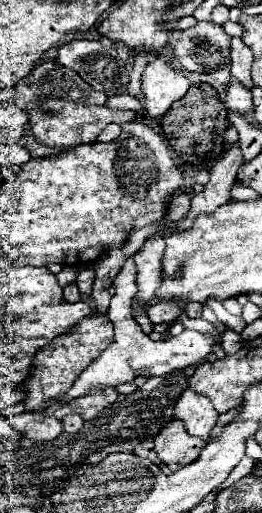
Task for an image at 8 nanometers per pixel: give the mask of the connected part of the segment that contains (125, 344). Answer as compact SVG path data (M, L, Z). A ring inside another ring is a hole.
M127 259L123 269L119 271L119 275L113 281L115 285L115 295L111 299L107 317L111 319L111 323L115 325L115 337L113 343L93 361L93 365L89 365L79 379L73 383L71 391L63 397L63 401L75 399L79 395L85 395L89 389L99 389L99 387L117 387L121 383L128 383L134 380L137 375L167 375L171 371L179 371L179 369L187 369L191 365L201 363L209 353L211 353L211 345L217 343L217 339L213 339L211 335L203 335L199 331L183 331L177 337L169 337L165 341L153 341L149 339L139 323L133 319L131 315L131 299L137 293L137 285L135 285L135 263L133 259Z

